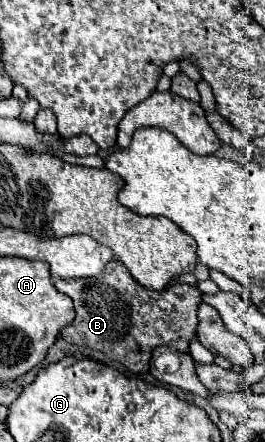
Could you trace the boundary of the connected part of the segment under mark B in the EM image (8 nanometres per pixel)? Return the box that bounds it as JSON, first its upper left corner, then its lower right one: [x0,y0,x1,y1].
[55,259,203,373]

